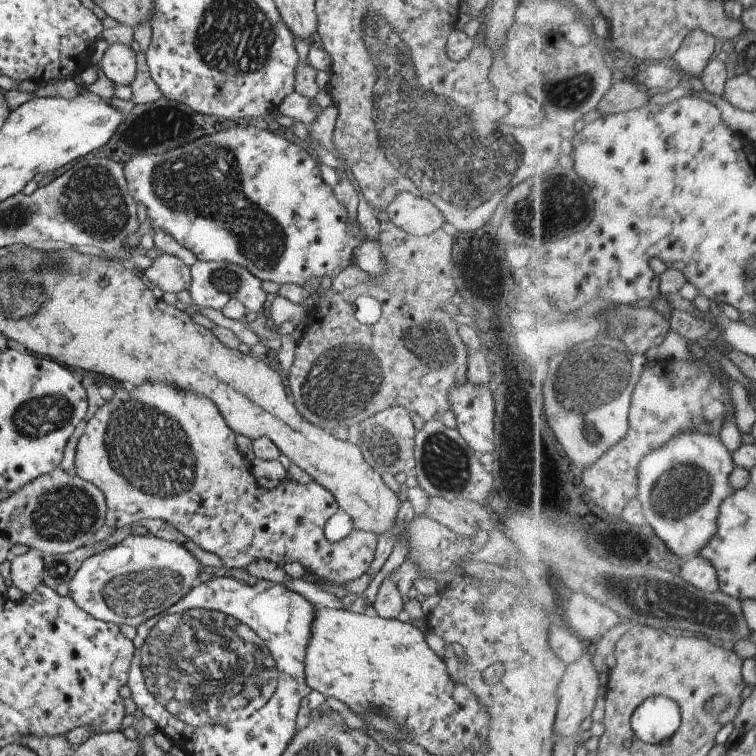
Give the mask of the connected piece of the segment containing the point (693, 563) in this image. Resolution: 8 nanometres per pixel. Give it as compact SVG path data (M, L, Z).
M701 555L689 558L681 567L679 573L687 582L693 583L697 588L707 592L720 590L717 570L711 560Z

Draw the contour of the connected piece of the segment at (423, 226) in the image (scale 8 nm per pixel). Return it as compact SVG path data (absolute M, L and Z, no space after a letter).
M397 192L384 211L391 224L415 237L427 236L439 230L445 222L444 216L432 202L409 192Z

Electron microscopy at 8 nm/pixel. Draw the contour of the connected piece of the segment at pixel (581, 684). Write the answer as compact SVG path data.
M590 649L577 662L570 664L565 680L561 682L561 706L557 713L559 736L578 737L582 731L581 722L593 714L601 690L593 655Z

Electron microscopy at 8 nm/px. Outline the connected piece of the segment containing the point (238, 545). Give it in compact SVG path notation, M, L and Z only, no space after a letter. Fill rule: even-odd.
M154 382L153 384L139 384L139 386L131 388L131 390L125 390L125 388L113 390L113 396L109 400L105 399L105 404L101 404L95 410L95 414L87 420L85 428L83 428L83 434L77 440L73 464L75 468L72 472L81 480L85 480L96 486L101 491L101 494L103 494L106 506L106 514L103 522L105 526L115 530L126 527L127 525L134 527L139 520L145 520L145 518L159 518L159 520L171 524L177 532L181 532L187 540L191 540L201 550L218 556L226 568L246 568L250 563L257 560L275 562L275 564L281 567L288 562L299 562L307 573L312 573L318 578L326 579L333 584L341 586L345 582L353 582L356 578L363 576L374 556L377 536L370 532L352 528L351 532L341 540L335 542L325 540L323 527L325 526L325 522L335 514L335 511L338 509L338 503L335 502L333 495L326 488L317 484L317 482L310 481L306 484L300 484L285 478L279 485L271 488L271 490L265 490L265 488L257 486L255 478L251 476L250 462L237 451L235 434L223 422L223 418L221 418L221 414L215 408L215 405L210 400L207 400L207 398L191 394L191 392L171 386L171 384Z

